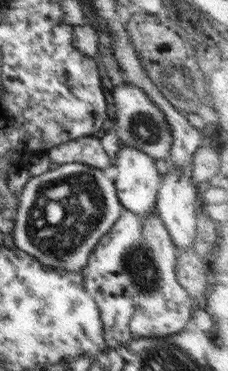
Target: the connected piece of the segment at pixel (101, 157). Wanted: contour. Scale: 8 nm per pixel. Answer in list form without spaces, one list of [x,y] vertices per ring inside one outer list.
[[[89,136],[70,140],[47,151],[50,162],[58,165],[81,163],[107,172],[110,166],[109,156],[101,147],[101,141],[97,137]]]

